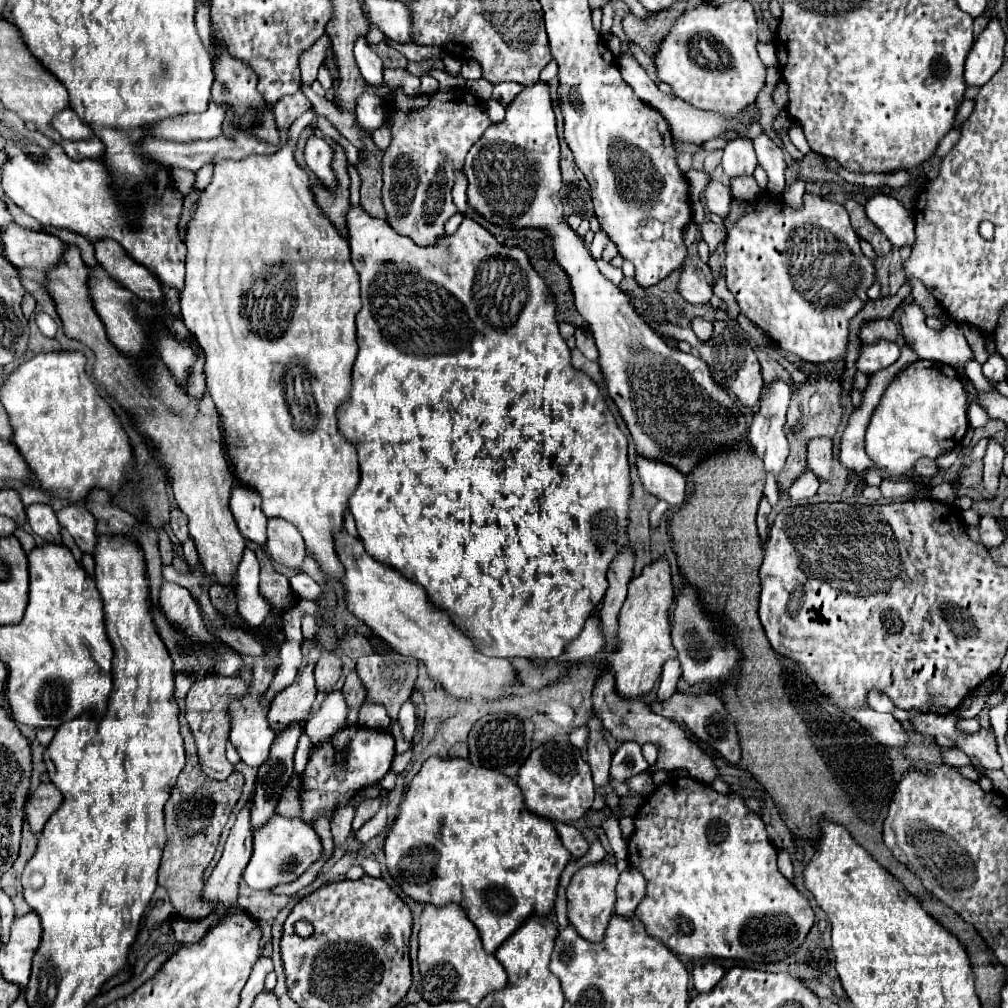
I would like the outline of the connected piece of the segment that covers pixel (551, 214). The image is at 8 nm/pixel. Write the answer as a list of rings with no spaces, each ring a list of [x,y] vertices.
[[[536,82],[534,86],[524,88],[524,92],[514,100],[514,104],[506,106],[506,118],[498,124],[492,124],[470,148],[464,160],[464,174],[468,180],[468,206],[478,216],[500,228],[540,228],[552,238],[554,260],[570,280],[576,312],[586,320],[596,340],[600,352],[598,364],[604,376],[604,388],[618,406],[620,416],[624,418],[632,434],[638,454],[652,460],[660,460],[668,466],[674,466],[682,474],[688,474],[702,460],[710,458],[710,454],[714,454],[716,450],[734,444],[742,436],[746,436],[748,432],[746,420],[738,410],[736,402],[724,392],[724,388],[720,388],[712,380],[706,362],[700,356],[670,348],[662,340],[662,336],[658,336],[636,314],[634,306],[630,306],[628,302],[628,296],[616,284],[612,284],[608,278],[602,276],[602,272],[598,270],[596,262],[590,256],[588,246],[564,220],[562,198],[560,198],[562,176],[558,162],[560,162],[560,146],[556,136],[556,118],[552,110],[548,84]]]

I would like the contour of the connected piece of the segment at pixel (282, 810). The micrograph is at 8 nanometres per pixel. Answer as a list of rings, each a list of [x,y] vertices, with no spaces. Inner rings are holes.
[[[294,774],[290,784],[284,788],[280,800],[278,800],[278,808],[276,814],[286,816],[286,818],[298,818],[300,816],[300,798],[298,798],[298,788],[300,788],[300,780]]]

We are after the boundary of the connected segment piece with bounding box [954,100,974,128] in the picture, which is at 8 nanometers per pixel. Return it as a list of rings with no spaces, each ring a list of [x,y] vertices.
[[[964,100],[960,106],[958,106],[958,112],[956,112],[956,122],[954,122],[954,128],[956,126],[962,126],[962,122],[970,116],[970,112],[972,112],[972,108],[974,108],[974,104],[972,104],[972,100]]]

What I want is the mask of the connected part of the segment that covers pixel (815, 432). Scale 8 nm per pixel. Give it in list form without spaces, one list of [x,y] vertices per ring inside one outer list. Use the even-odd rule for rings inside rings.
[[[814,374],[804,384],[800,384],[794,394],[788,408],[788,422],[786,422],[786,438],[790,442],[790,454],[786,460],[784,470],[778,476],[778,490],[786,492],[790,484],[806,470],[806,444],[812,436],[834,436],[836,428],[842,418],[842,406],[840,406],[840,392],[842,386],[838,380],[830,380],[826,374]]]

